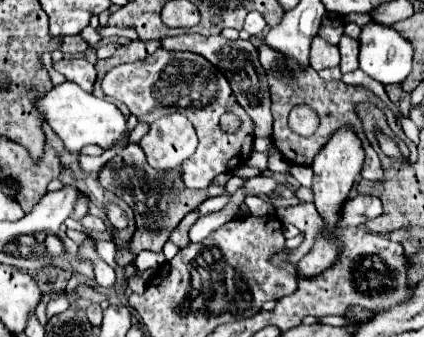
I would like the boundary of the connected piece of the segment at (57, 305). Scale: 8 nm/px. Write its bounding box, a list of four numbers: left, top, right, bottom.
[46,294,69,320]

